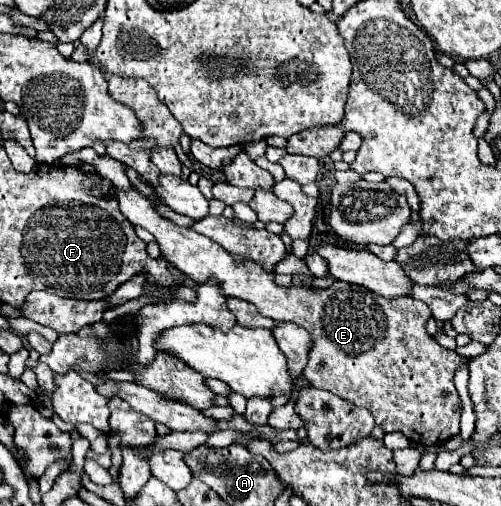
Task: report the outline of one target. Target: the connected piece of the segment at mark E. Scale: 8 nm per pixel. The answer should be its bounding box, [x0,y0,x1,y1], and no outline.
[76,163,464,445]

